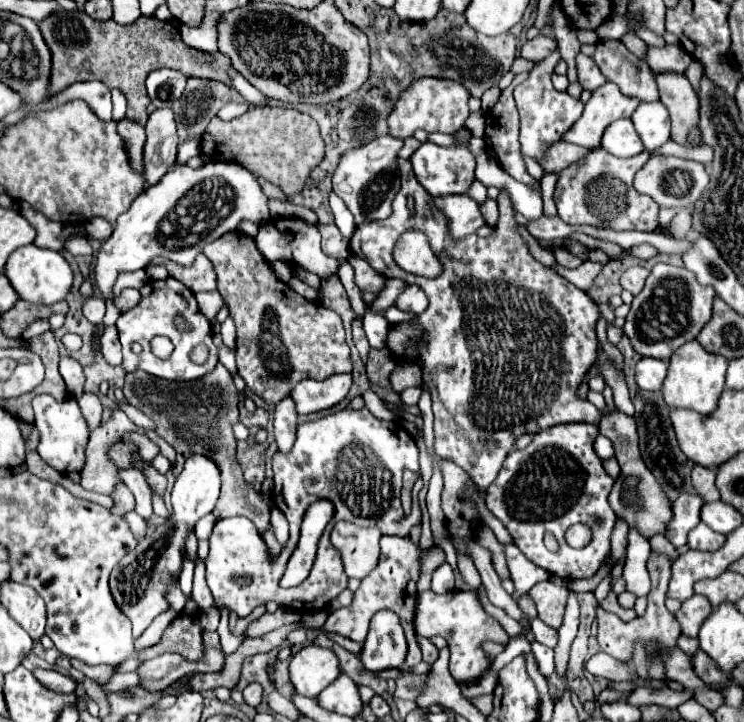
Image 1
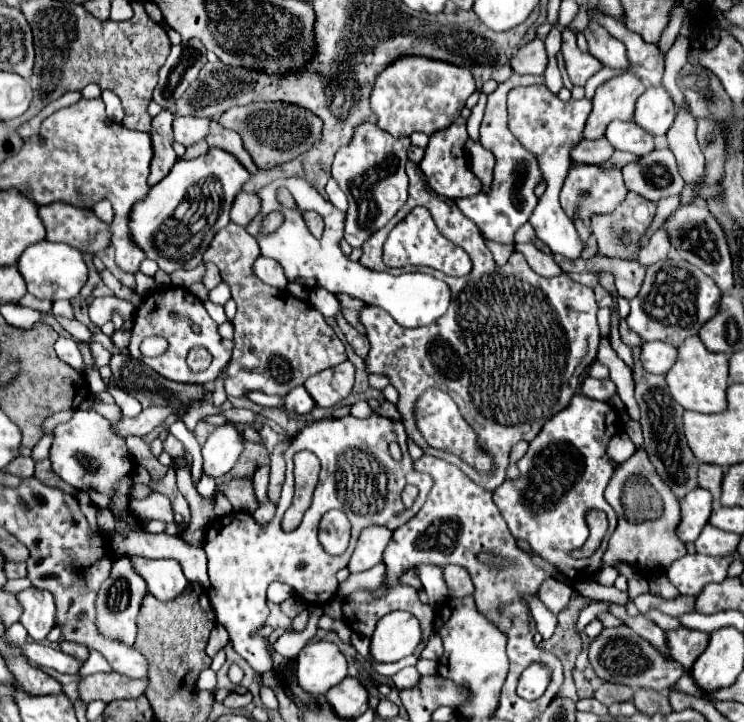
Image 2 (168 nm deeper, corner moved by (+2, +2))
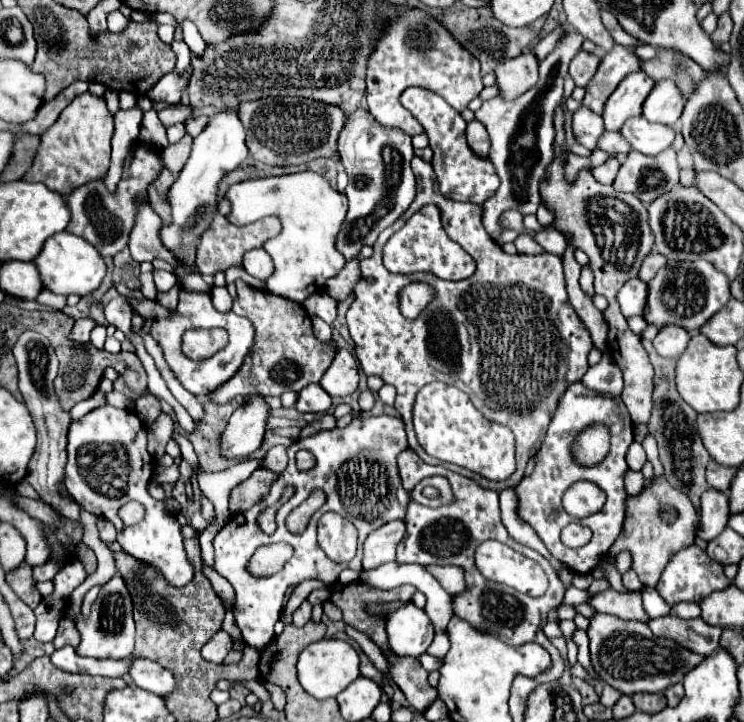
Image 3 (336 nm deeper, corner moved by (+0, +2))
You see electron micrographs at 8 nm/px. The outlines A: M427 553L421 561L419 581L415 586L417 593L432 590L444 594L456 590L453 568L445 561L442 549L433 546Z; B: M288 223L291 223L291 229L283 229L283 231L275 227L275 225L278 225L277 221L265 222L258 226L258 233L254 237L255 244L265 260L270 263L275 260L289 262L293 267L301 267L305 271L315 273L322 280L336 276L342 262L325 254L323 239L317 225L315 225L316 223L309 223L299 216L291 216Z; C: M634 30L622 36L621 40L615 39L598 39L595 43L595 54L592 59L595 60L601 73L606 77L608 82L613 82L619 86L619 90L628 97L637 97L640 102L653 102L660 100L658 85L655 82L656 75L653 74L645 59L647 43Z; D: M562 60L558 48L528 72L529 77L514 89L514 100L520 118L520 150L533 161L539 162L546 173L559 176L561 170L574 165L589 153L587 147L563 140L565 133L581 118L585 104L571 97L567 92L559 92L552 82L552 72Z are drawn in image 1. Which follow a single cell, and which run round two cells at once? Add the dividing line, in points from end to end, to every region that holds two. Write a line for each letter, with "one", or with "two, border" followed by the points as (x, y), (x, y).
A: two, border (445, 562), (432, 573), (430, 579), (431, 589)
B: one
C: two, border (621, 40), (632, 52), (643, 61)
D: two, border (562, 140), (555, 142), (545, 152), (539, 162)

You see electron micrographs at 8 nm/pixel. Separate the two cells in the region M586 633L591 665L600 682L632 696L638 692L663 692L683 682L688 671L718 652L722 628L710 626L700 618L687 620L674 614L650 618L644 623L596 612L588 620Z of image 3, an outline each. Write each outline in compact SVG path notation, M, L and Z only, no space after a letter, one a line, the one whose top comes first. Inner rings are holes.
M596 612L588 620L587 637L589 638L590 660L594 673L600 682L609 685L621 694L634 695L638 692L658 693L668 687L683 682L685 674L691 671L706 656L688 651L680 643L656 636L642 621L621 619L618 615Z
M667 614L648 619L647 626L656 636L680 643L682 647L698 655L714 655L720 649L722 628L710 626L700 618L687 620L674 614Z

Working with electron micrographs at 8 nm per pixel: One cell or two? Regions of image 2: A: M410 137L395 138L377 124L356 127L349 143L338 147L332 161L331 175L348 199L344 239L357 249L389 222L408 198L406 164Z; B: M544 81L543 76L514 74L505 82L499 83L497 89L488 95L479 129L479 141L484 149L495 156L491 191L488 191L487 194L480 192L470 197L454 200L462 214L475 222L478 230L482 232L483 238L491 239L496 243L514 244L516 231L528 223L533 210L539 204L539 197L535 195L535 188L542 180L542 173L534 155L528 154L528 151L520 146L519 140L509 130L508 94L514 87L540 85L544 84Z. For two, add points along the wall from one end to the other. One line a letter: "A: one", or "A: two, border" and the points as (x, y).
A: one
B: one

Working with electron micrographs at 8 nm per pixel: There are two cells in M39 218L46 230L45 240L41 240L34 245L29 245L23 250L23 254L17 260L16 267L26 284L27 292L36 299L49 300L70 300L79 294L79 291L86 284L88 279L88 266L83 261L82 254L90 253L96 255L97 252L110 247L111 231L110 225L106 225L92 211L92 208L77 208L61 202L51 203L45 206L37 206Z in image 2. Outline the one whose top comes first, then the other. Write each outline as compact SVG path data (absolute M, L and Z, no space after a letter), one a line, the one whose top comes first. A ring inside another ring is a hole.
M57 202L37 209L46 230L46 241L63 243L81 254L91 255L110 247L110 225L97 219L92 208L80 209Z
M41 240L29 245L16 263L17 270L23 277L27 292L36 299L70 300L79 294L88 279L88 266L83 261L81 251L63 243Z

